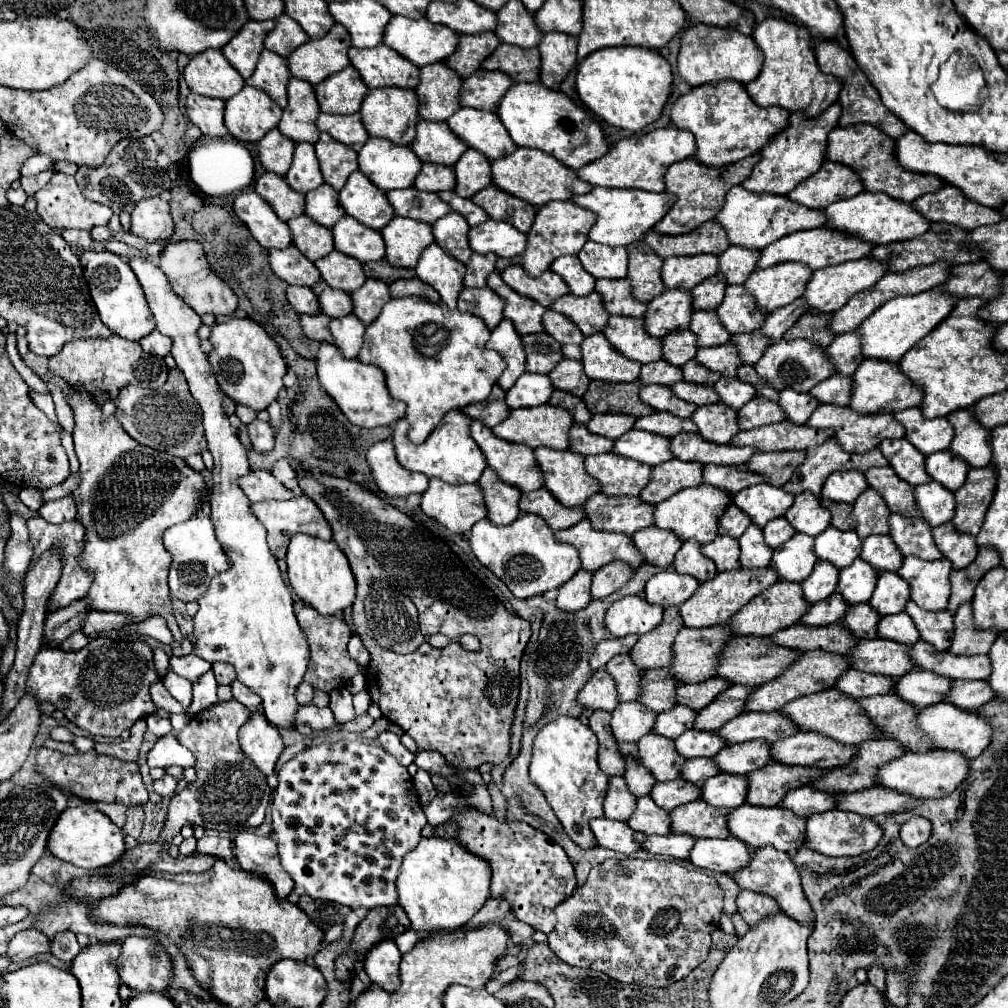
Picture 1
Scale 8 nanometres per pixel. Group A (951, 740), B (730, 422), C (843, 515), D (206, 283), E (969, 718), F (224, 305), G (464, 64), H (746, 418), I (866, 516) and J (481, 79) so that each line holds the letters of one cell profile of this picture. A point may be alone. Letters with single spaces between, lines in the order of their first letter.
A E
B
C
D F
G
H
I
J

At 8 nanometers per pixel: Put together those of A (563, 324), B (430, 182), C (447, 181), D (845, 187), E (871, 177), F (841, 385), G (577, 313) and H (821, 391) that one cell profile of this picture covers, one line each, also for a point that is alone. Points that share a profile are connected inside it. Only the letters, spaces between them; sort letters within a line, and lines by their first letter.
A
B C
D
E
F H
G

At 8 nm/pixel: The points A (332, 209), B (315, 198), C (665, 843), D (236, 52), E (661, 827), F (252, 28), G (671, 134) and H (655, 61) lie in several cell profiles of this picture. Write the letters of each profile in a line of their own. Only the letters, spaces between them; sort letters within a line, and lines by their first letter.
A B
C
D F
E
G
H

